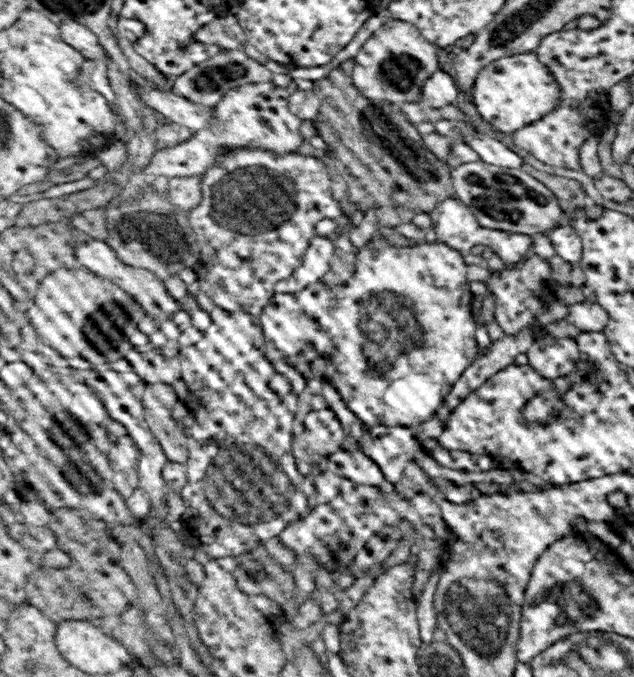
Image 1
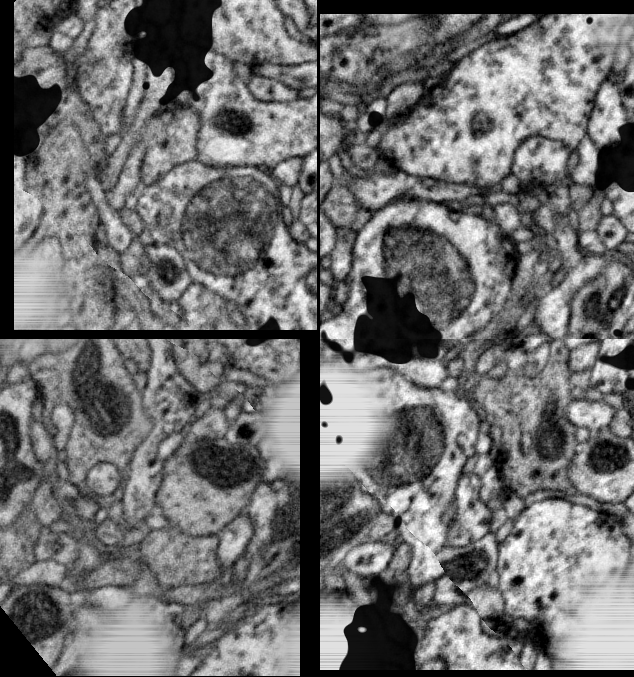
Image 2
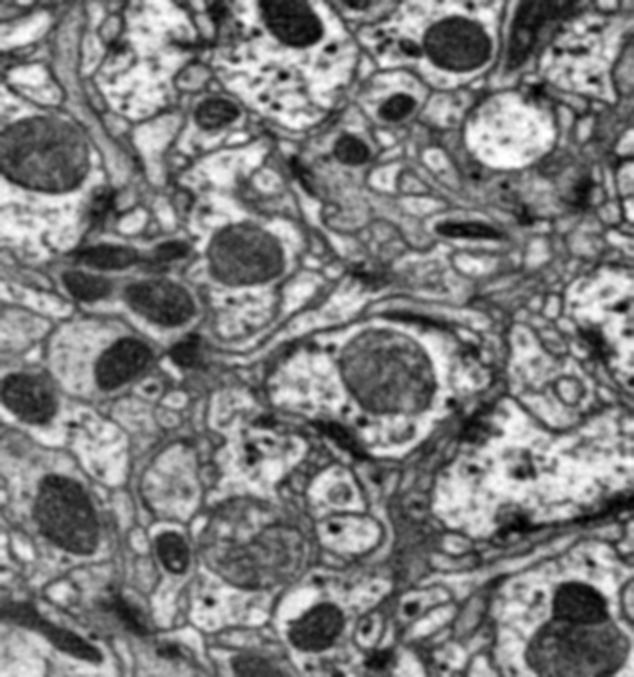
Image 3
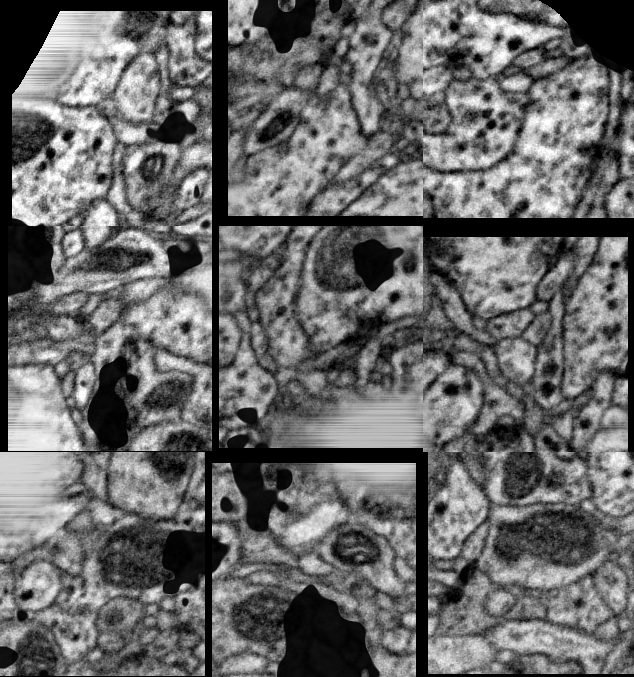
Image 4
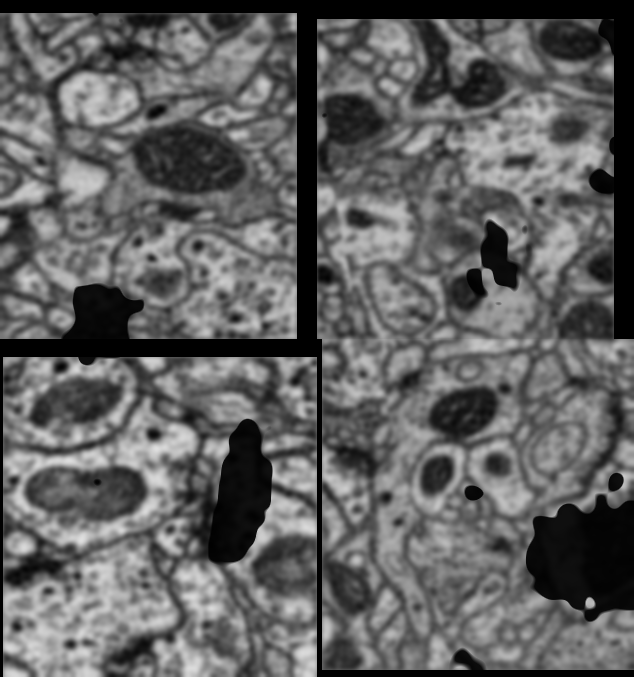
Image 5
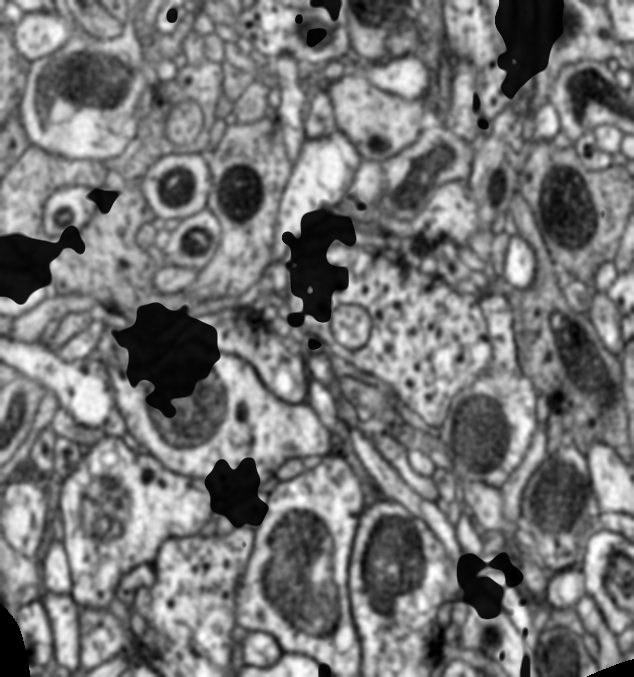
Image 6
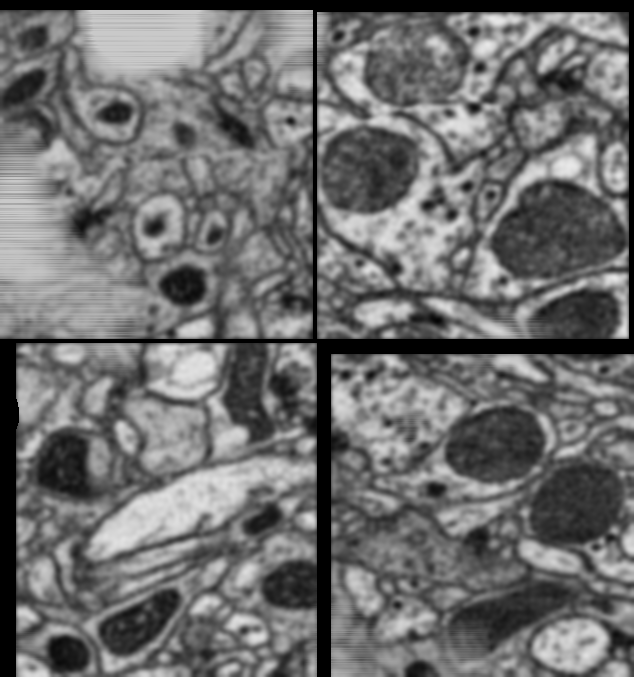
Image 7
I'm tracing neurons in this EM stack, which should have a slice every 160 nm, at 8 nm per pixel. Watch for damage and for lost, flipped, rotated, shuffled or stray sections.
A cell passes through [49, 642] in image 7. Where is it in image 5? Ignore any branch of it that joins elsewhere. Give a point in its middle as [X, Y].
[571, 45]

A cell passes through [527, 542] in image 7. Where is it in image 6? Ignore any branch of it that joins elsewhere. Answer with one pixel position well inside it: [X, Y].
[616, 490]

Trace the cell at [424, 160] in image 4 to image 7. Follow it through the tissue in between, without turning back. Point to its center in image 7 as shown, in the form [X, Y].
[584, 326]

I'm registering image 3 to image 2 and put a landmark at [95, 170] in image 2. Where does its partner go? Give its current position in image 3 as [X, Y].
[184, 672]

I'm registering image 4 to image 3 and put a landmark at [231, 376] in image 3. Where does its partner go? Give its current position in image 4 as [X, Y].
[262, 387]

